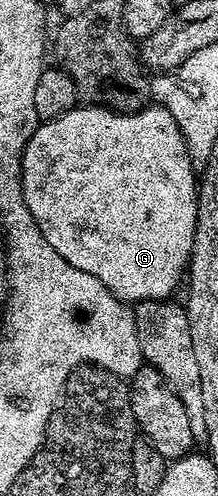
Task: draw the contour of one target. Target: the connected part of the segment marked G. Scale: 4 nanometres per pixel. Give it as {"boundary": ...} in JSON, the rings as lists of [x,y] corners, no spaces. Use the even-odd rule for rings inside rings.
{"boundary":[[[79,107],[68,111],[68,115],[60,115],[60,119],[43,121],[37,131],[28,139],[24,147],[22,160],[22,194],[28,211],[32,211],[32,219],[36,219],[36,227],[57,253],[66,253],[66,258],[76,269],[90,269],[90,275],[96,275],[123,303],[141,303],[143,301],[164,301],[173,298],[174,288],[183,284],[184,274],[190,263],[190,252],[194,246],[194,236],[198,230],[198,186],[199,178],[194,177],[195,162],[190,159],[184,135],[172,119],[168,110],[161,107],[147,107],[138,113],[116,113],[113,109],[101,107]]]}

